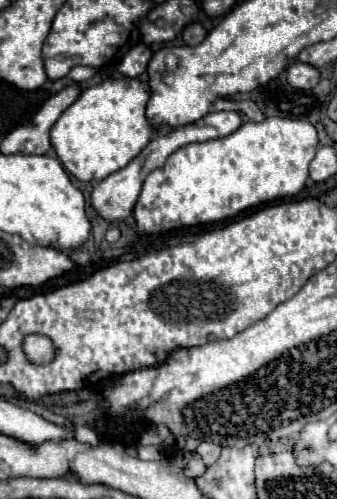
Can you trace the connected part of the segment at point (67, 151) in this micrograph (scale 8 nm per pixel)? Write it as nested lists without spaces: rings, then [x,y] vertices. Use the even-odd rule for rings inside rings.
[[[109,70],[103,72],[103,82],[83,90],[77,102],[69,106],[51,128],[51,142],[65,170],[77,180],[101,182],[127,166],[159,132],[145,116],[149,96],[151,90],[147,82],[115,76]]]

